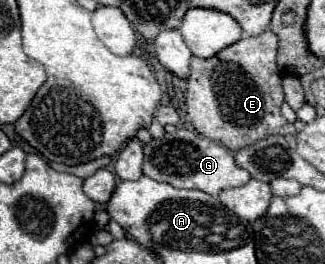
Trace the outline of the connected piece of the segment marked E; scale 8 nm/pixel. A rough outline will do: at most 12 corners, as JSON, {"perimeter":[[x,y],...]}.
{"perimeter":[[277,35],[191,59],[187,115],[231,151],[295,135]]}

